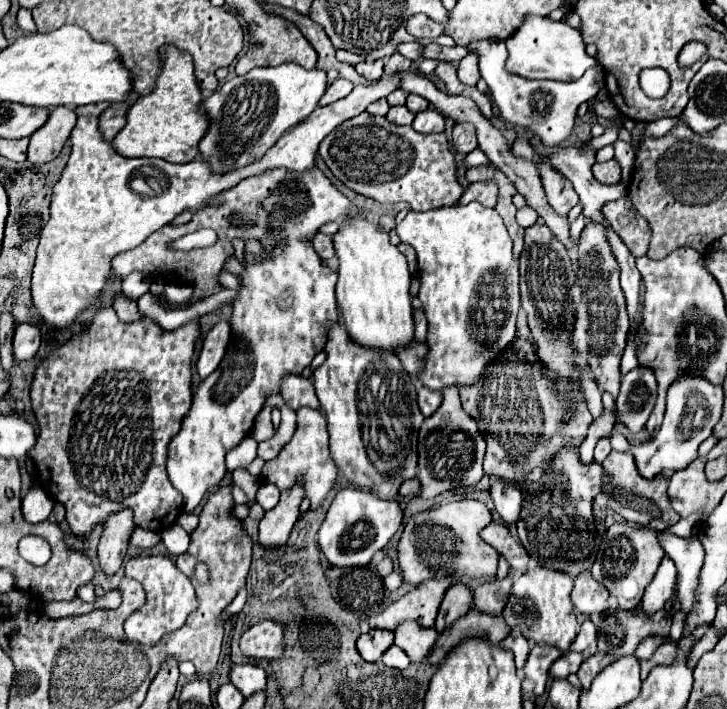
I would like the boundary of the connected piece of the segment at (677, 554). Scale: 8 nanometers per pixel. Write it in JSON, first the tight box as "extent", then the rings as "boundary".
{"extent":[660,532,704,612],"boundary":[[[670,532],[660,534],[660,542],[664,552],[674,560],[678,568],[676,592],[684,612],[690,612],[696,606],[696,590],[698,590],[698,574],[704,564],[704,546],[700,538],[694,534],[690,538],[678,538]]]}

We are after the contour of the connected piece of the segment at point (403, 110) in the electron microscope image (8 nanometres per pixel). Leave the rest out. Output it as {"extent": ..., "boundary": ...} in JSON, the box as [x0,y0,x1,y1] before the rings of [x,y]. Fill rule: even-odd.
{"extent":[386,106,414,126],"boundary":[[[394,106],[394,108],[388,110],[386,120],[392,122],[392,124],[398,124],[398,126],[402,126],[402,124],[412,124],[414,114],[412,114],[406,106]]]}

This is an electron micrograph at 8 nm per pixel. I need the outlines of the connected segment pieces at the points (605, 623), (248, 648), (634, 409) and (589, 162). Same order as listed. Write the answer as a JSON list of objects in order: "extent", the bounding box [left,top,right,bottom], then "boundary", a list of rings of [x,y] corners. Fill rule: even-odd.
[{"extent":[596,610,670,656],"boundary":[[[666,610],[648,618],[644,612],[606,612],[596,620],[598,626],[598,650],[612,656],[626,656],[636,650],[640,640],[660,634],[666,636],[670,614]]]},{"extent":[240,620,286,660],"boundary":[[[262,620],[248,628],[240,638],[240,650],[250,658],[278,660],[286,650],[286,624],[280,620]]]},{"extent":[616,366,658,432],"boundary":[[[636,366],[626,376],[622,376],[622,388],[616,400],[620,422],[624,422],[632,432],[638,432],[658,398],[658,382],[654,370],[648,366]]]},{"extent":[550,144,626,224],"boundary":[[[574,144],[568,146],[564,150],[558,150],[554,154],[550,154],[550,162],[552,166],[562,172],[576,188],[578,196],[580,196],[580,204],[582,204],[582,212],[586,218],[590,220],[598,220],[602,224],[606,224],[604,216],[600,216],[600,208],[616,198],[624,198],[626,196],[626,186],[618,184],[618,186],[604,186],[600,184],[594,174],[592,174],[592,166],[594,166],[594,154],[592,152],[580,152],[582,144]]]}]

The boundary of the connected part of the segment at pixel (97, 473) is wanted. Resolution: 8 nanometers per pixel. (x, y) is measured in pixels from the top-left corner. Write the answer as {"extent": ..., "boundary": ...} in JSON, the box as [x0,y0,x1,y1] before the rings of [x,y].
{"extent":[30,306,198,534],"boundary":[[[106,306],[88,330],[76,334],[38,366],[30,386],[40,424],[32,460],[42,488],[64,504],[74,534],[90,532],[120,508],[132,508],[136,526],[152,532],[162,532],[176,522],[182,512],[182,496],[166,474],[166,446],[180,430],[180,422],[192,404],[192,356],[198,336],[198,320],[168,332],[150,318],[124,324],[114,308]]]}

